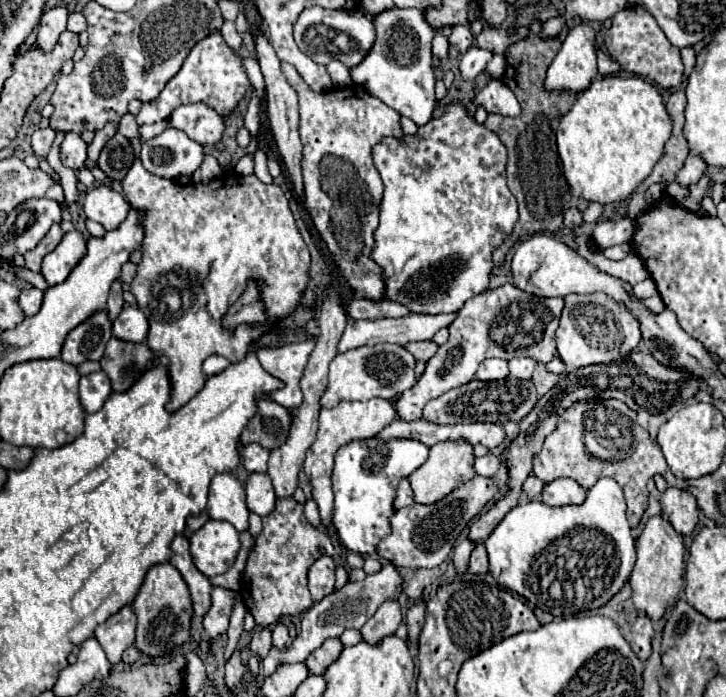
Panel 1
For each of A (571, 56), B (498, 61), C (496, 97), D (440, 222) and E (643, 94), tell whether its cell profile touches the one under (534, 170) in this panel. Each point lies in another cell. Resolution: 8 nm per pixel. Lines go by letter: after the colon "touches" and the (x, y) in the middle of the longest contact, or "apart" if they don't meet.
A: touches (545, 76)
B: touches (505, 66)
C: touches (515, 97)
D: touches (507, 186)
E: touches (560, 157)

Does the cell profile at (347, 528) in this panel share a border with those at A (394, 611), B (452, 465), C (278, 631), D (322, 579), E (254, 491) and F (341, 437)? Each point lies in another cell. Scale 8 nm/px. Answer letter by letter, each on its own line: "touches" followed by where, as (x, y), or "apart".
A: apart
B: touches (421, 464)
C: apart
D: apart
E: apart
F: touches (332, 471)

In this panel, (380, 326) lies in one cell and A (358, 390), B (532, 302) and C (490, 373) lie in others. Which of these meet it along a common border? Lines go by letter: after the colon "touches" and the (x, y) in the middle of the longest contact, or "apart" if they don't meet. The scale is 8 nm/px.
A: touches (372, 344)
B: touches (453, 320)
C: apart

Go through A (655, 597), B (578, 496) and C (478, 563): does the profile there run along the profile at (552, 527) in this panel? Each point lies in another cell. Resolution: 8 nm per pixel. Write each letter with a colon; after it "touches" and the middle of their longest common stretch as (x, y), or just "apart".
A: touches (635, 560)
B: touches (564, 505)
C: touches (487, 556)

